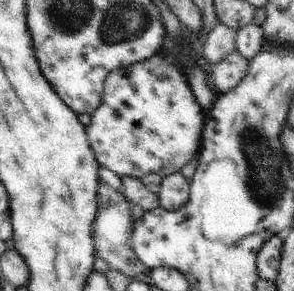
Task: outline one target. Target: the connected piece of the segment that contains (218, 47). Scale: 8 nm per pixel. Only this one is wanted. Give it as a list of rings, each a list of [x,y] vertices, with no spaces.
[[[220,23],[207,35],[207,40],[203,43],[203,57],[207,59],[209,70],[236,51],[237,33],[238,31]]]

